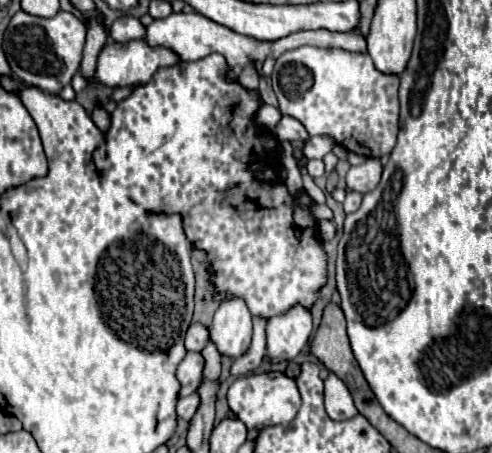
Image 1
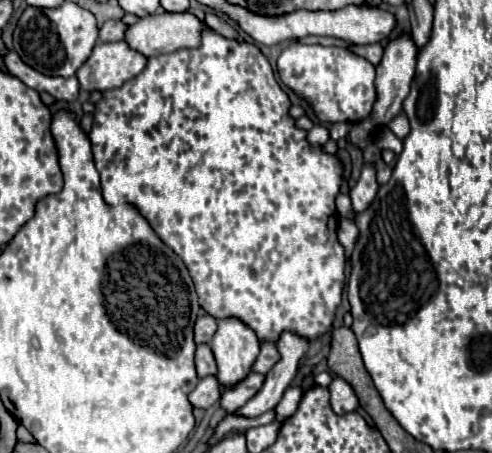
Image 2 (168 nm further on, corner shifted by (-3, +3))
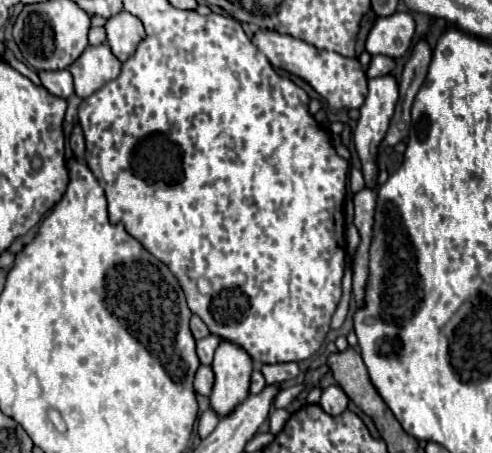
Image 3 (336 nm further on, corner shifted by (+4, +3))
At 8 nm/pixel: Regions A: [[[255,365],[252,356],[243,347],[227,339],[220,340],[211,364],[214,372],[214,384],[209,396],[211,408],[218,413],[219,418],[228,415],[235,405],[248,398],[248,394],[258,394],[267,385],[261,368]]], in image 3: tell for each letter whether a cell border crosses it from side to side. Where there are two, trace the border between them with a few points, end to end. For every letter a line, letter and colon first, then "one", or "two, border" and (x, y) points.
A: two, border (255, 366), (250, 373), (249, 393)

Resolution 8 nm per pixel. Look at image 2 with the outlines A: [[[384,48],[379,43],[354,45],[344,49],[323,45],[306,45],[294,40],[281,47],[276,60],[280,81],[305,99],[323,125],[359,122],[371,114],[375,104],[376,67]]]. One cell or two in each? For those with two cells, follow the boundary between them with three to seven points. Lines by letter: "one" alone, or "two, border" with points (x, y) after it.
A: two, border (349, 50), (366, 58), (375, 68)

